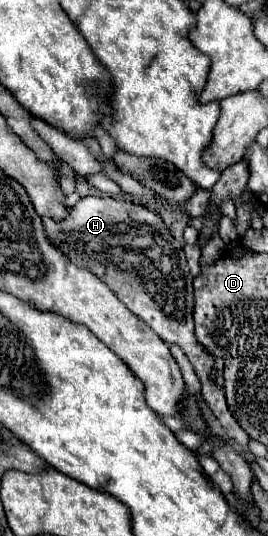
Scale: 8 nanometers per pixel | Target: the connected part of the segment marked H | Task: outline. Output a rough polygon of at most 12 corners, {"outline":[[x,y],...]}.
{"outline":[[86,196],[48,238],[192,362],[228,438],[248,434],[194,334],[192,274],[162,216]]}

